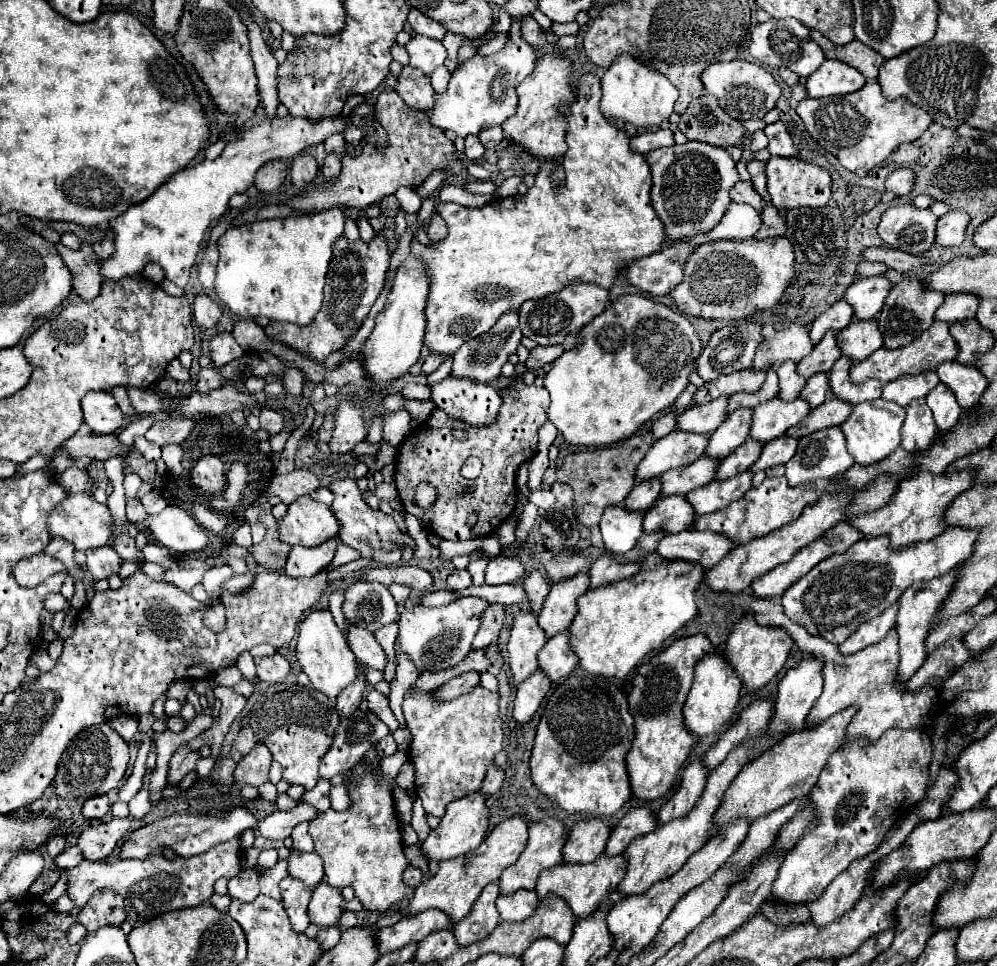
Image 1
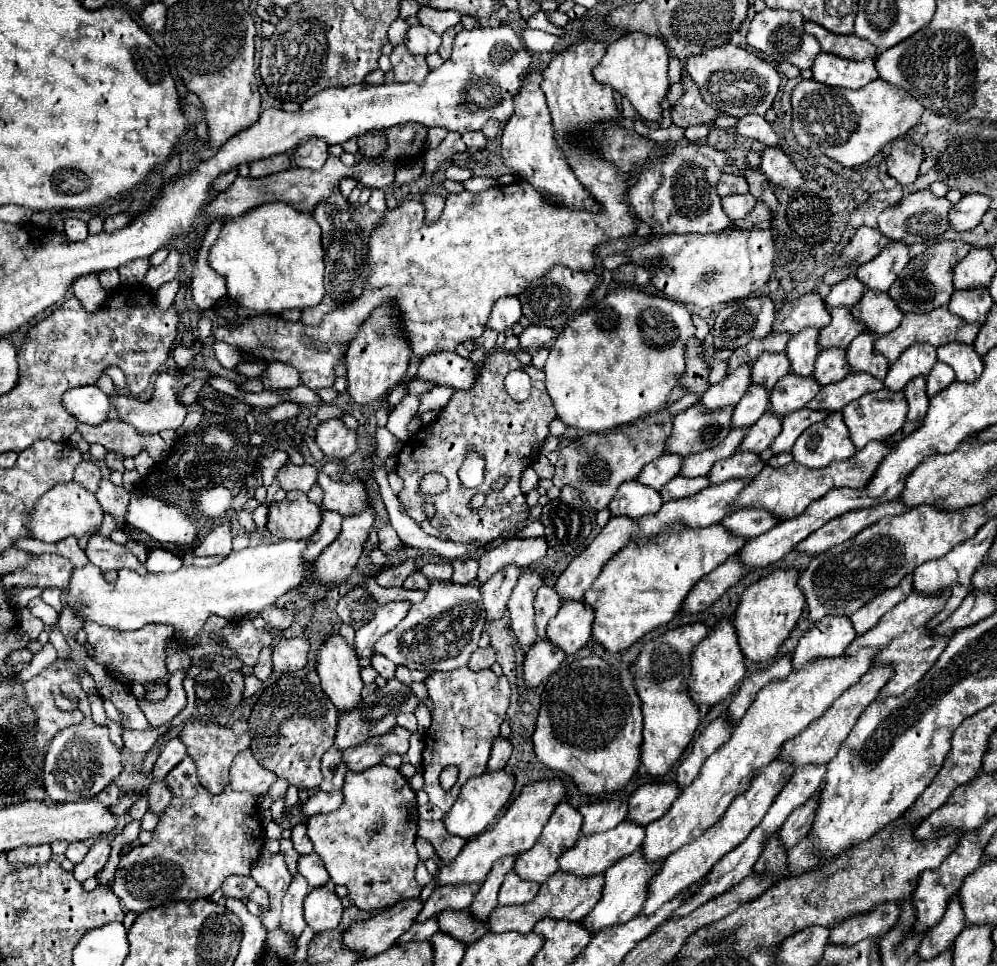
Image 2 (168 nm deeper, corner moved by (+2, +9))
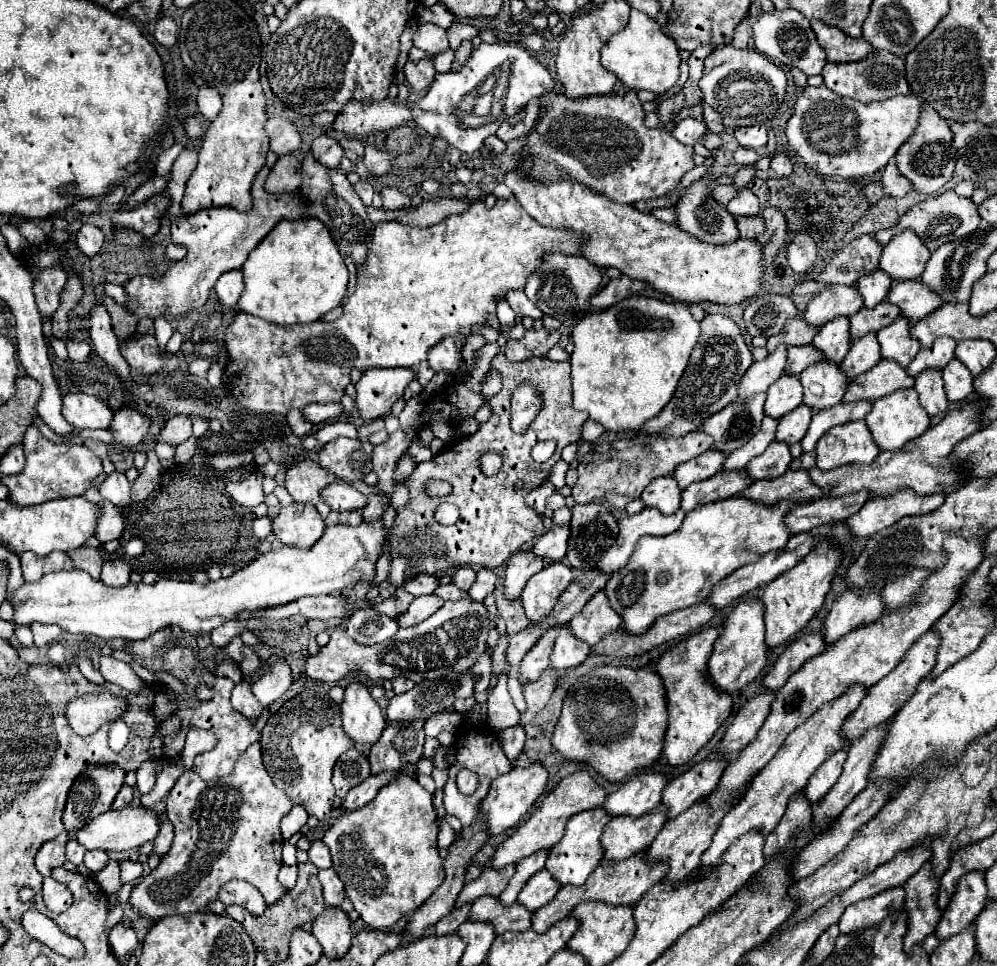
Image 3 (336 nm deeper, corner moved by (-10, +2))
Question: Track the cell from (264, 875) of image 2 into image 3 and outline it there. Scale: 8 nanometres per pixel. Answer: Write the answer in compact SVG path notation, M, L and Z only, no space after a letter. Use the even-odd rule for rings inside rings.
M283 866L279 870L279 882L289 890L295 886L295 880L297 880L297 866Z

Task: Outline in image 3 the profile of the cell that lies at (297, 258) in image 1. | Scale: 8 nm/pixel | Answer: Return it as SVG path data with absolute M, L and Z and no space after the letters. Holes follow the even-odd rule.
M299 218L279 222L243 264L245 290L239 298L239 310L259 316L279 326L315 322L337 308L347 292L349 272L343 256L319 218Z

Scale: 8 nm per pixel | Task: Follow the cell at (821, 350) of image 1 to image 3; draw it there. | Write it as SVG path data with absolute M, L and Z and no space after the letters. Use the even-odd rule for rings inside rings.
M883 300L875 308L861 308L859 312L855 312L849 318L851 320L851 338L855 340L869 332L877 332L877 330L889 326L889 322L893 322L899 314L901 314L899 306L895 306L887 300Z

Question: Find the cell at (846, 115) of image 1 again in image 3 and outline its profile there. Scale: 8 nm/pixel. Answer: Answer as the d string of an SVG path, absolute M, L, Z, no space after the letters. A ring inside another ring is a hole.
M805 86L795 100L793 116L785 126L785 136L791 148L817 174L855 180L875 174L887 166L899 146L907 142L919 124L919 112L921 102L913 94L895 96L873 104L861 104L857 100L837 96L825 86Z

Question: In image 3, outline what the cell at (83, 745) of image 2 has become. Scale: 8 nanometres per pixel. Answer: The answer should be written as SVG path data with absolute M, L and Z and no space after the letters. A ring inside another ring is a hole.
M119 766L113 768L87 768L73 784L67 806L63 812L63 824L67 832L77 832L89 824L95 816L111 810L111 804L123 786L125 772Z

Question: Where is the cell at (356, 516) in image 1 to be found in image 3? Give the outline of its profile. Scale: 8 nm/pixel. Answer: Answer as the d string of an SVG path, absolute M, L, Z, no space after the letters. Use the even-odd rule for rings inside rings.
M337 480L337 482L329 484L327 488L323 488L321 500L331 510L337 510L337 512L365 508L365 504L367 504L367 496L363 496L359 490L355 490L351 484L347 484L343 480Z

